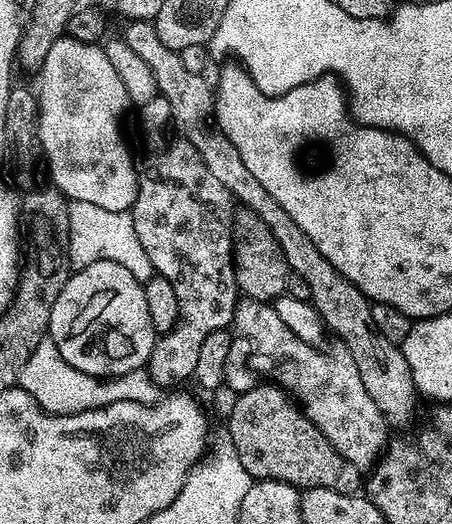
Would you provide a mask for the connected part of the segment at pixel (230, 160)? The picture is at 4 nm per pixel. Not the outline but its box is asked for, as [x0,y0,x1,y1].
[122,19,418,422]

